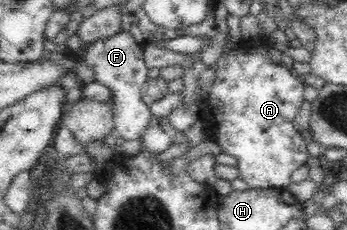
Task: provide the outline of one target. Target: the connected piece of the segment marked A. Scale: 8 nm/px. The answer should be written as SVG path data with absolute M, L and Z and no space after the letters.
M268 42L252 47L235 47L234 45L228 46L224 49L222 57L218 59L213 72L213 82L210 84L209 93L206 95L206 99L203 105L203 120L205 124L212 130L213 137L212 140L216 142L221 147L221 152L226 153L226 155L231 155L236 159L236 163L233 165L236 168L238 179L242 179L246 183L248 189L268 189L270 187L274 188L286 188L291 183L292 173L296 171L299 167L306 164L306 159L310 157L308 152L307 143L302 136L302 132L294 128L294 116L300 109L303 98L303 87L304 84L300 83L296 78L290 74L286 67L272 61L268 52L264 50L269 49L270 46Z

